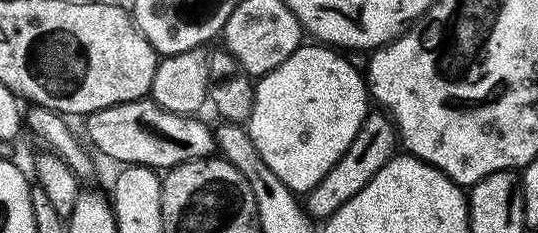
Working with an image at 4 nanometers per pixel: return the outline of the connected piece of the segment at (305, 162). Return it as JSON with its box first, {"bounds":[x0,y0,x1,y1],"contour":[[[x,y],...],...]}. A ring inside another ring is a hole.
{"bounds":[249,44,369,192],"contour":[[[323,44],[307,45],[300,45],[276,70],[262,75],[255,82],[255,99],[249,123],[249,133],[257,152],[261,152],[261,160],[265,160],[280,180],[296,192],[308,192],[338,164],[369,111],[369,91],[364,75],[354,70],[338,49]]]}

